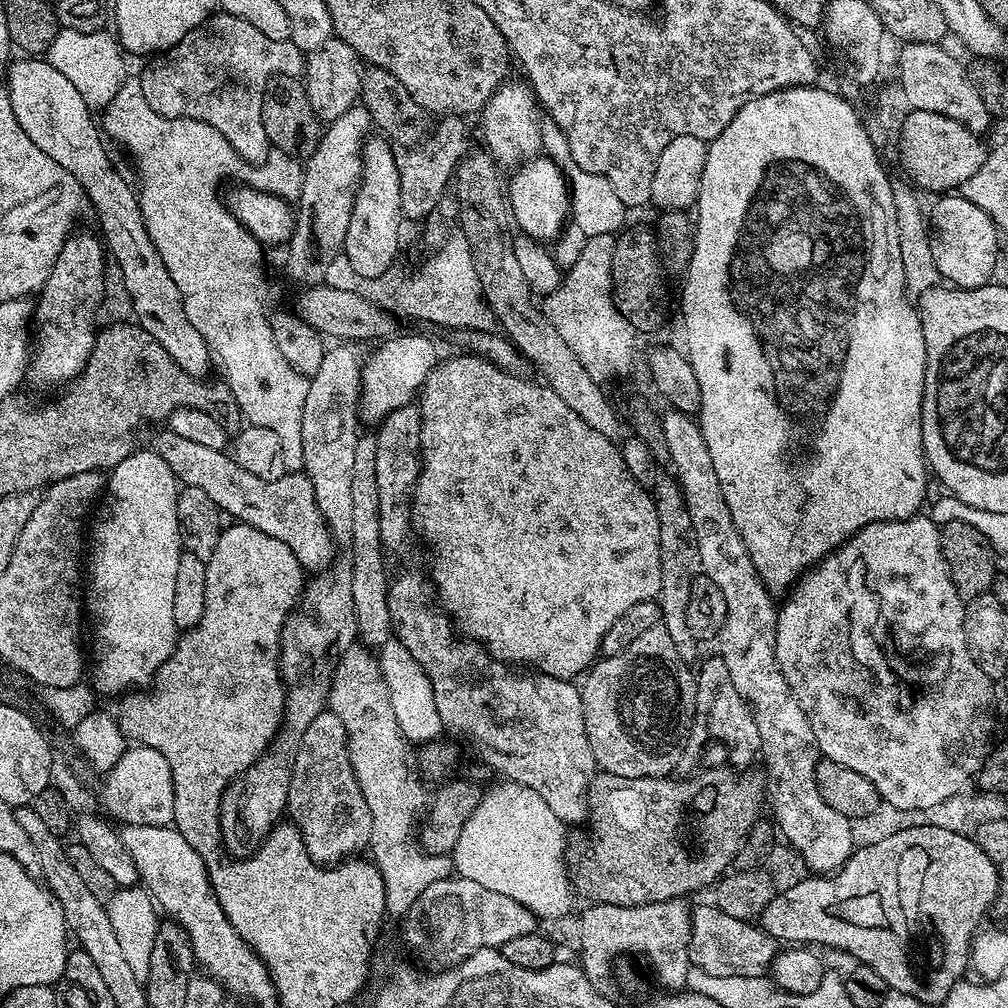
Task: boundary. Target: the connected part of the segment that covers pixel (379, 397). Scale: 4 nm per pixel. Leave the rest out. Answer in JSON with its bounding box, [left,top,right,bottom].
[360,335,436,425]

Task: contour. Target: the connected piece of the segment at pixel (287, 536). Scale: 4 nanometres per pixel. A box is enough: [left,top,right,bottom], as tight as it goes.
[154,430,334,570]

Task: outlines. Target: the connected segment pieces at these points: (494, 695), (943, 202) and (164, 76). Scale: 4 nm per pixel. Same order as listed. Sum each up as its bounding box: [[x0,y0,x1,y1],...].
[[388,572,598,825],[930,194,1000,288],[138,12,305,166]]

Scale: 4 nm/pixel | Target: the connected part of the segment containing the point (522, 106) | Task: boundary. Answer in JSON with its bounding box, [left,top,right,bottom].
[478,82,542,169]

